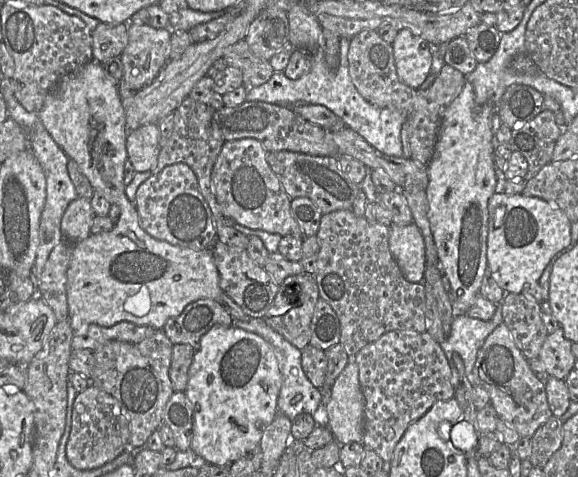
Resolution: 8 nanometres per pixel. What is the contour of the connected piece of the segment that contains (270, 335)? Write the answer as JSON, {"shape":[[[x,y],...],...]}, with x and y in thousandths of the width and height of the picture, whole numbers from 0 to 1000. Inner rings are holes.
{"shape":[[[433,667],[427,673],[405,673],[405,681],[450,702],[476,734],[483,774],[488,784],[488,807],[479,839],[481,864],[497,872],[503,883],[521,866],[533,866],[538,870],[548,866],[557,849],[559,826],[554,816],[547,813],[538,803],[522,774],[522,736],[467,688],[455,667]]]}

